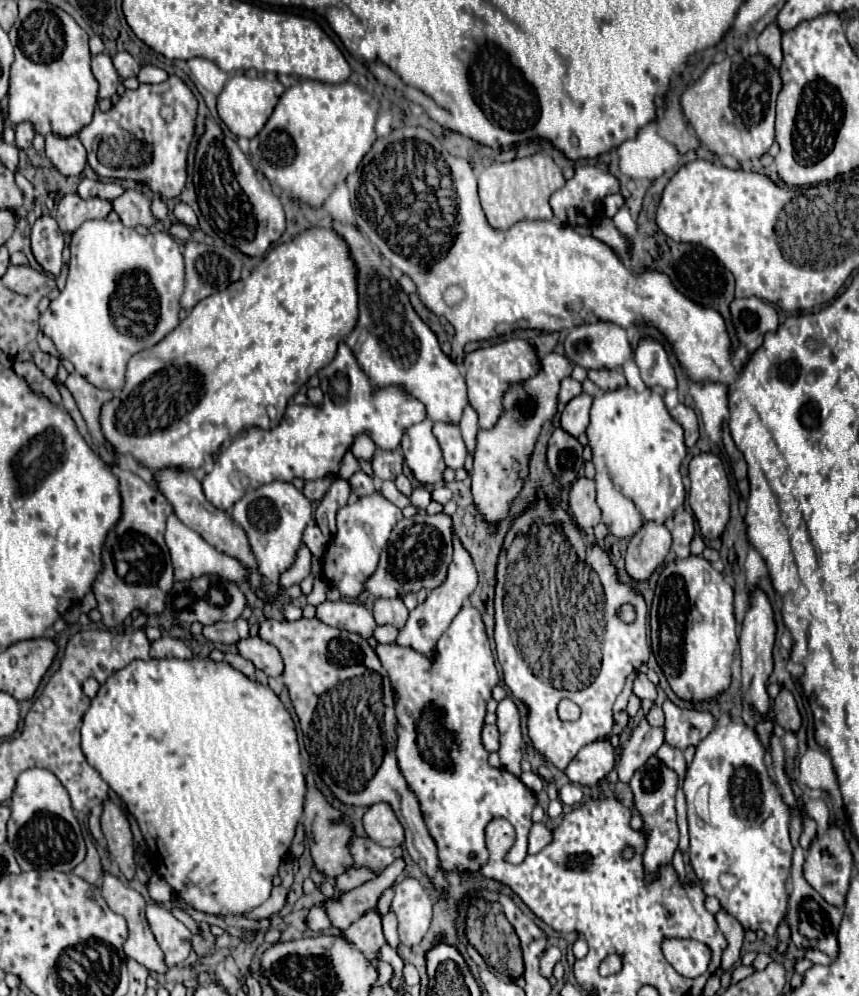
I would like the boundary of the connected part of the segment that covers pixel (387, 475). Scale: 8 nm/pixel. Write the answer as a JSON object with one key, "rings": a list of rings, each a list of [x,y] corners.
{"rings":[[[377,452],[371,464],[379,480],[395,480],[403,472],[403,456],[399,452]]]}

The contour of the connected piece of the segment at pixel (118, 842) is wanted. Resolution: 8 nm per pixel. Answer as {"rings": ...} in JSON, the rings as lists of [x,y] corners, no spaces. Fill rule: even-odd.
{"rings":[[[107,800],[105,810],[101,814],[101,830],[107,840],[107,850],[111,860],[119,866],[127,880],[135,876],[135,860],[133,860],[133,834],[129,820],[119,804]]]}

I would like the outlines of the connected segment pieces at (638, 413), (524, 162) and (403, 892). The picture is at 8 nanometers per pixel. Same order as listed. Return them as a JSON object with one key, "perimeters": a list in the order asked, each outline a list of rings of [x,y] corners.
{"perimeters":[[[[619,388],[595,396],[591,406],[591,424],[585,434],[593,452],[597,506],[601,510],[601,520],[615,538],[629,540],[645,522],[663,524],[675,514],[679,506],[683,506],[685,488],[681,482],[681,462],[687,454],[687,448],[683,444],[683,430],[679,424],[675,424],[675,420],[671,420],[661,394],[649,388],[643,392],[635,392],[633,388]]],[[[533,154],[527,158],[517,158],[517,160],[503,162],[503,164],[491,164],[489,168],[485,168],[479,174],[479,200],[481,200],[483,212],[487,216],[487,222],[495,230],[507,230],[519,220],[553,220],[553,210],[549,206],[549,198],[555,190],[563,188],[563,184],[565,184],[565,178],[561,174],[561,168],[553,162],[553,158],[543,156],[543,154]]],[[[405,878],[395,886],[391,910],[399,920],[399,940],[403,946],[415,946],[431,926],[433,902],[417,878]]]]}

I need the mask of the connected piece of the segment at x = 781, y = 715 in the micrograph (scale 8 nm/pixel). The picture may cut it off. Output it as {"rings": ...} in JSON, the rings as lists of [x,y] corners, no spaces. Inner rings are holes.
{"rings":[[[781,690],[777,698],[773,700],[773,710],[775,710],[775,720],[783,730],[797,732],[801,726],[801,716],[797,710],[797,704],[793,700],[793,694],[789,690]]]}

